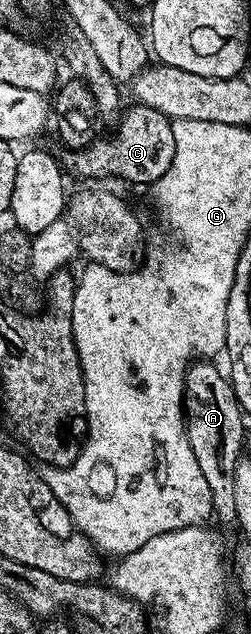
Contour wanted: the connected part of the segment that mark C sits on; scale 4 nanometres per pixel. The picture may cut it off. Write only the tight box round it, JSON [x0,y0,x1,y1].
[71,104,174,187]

